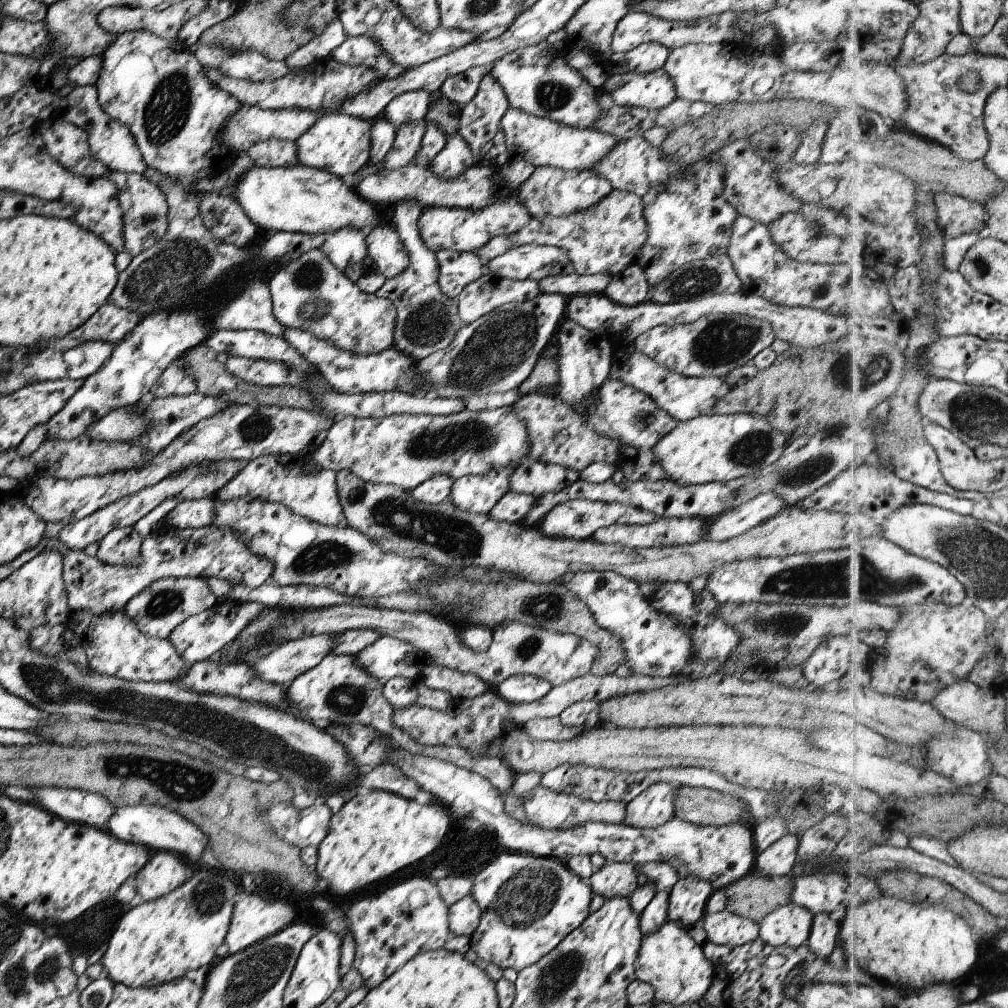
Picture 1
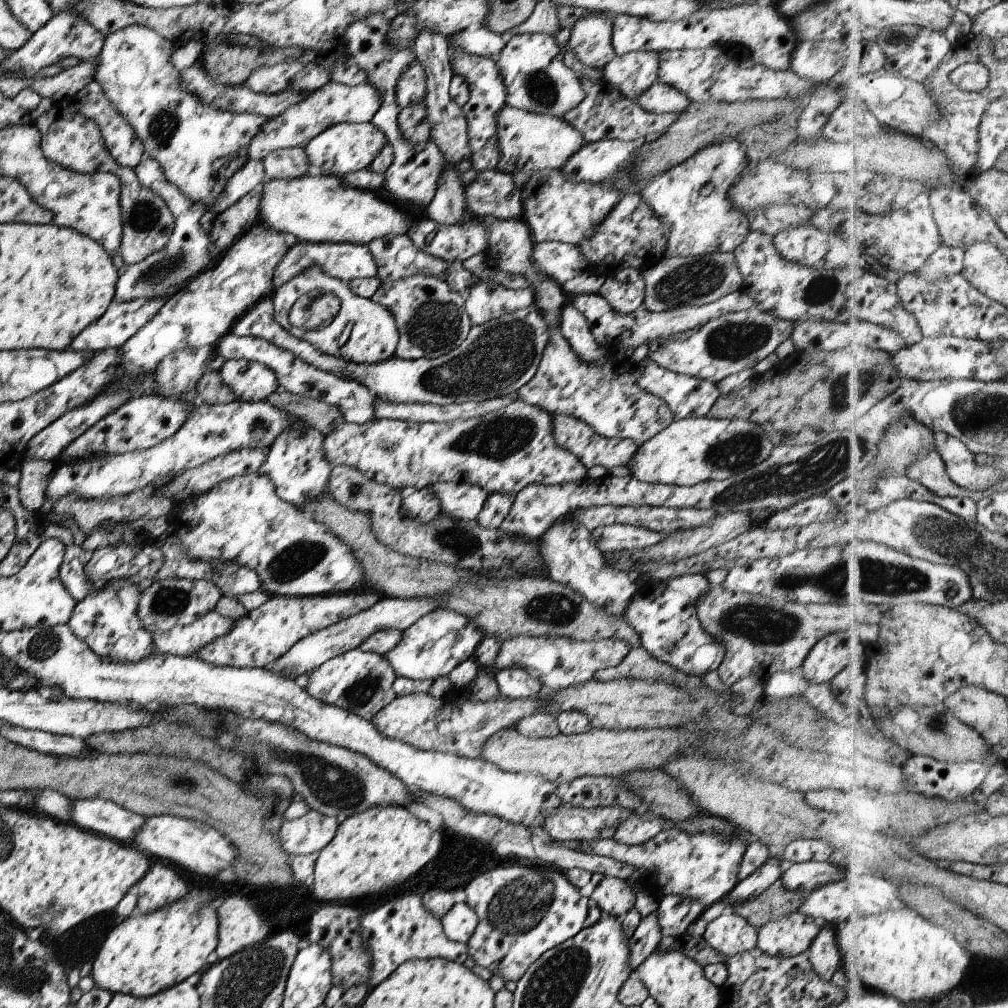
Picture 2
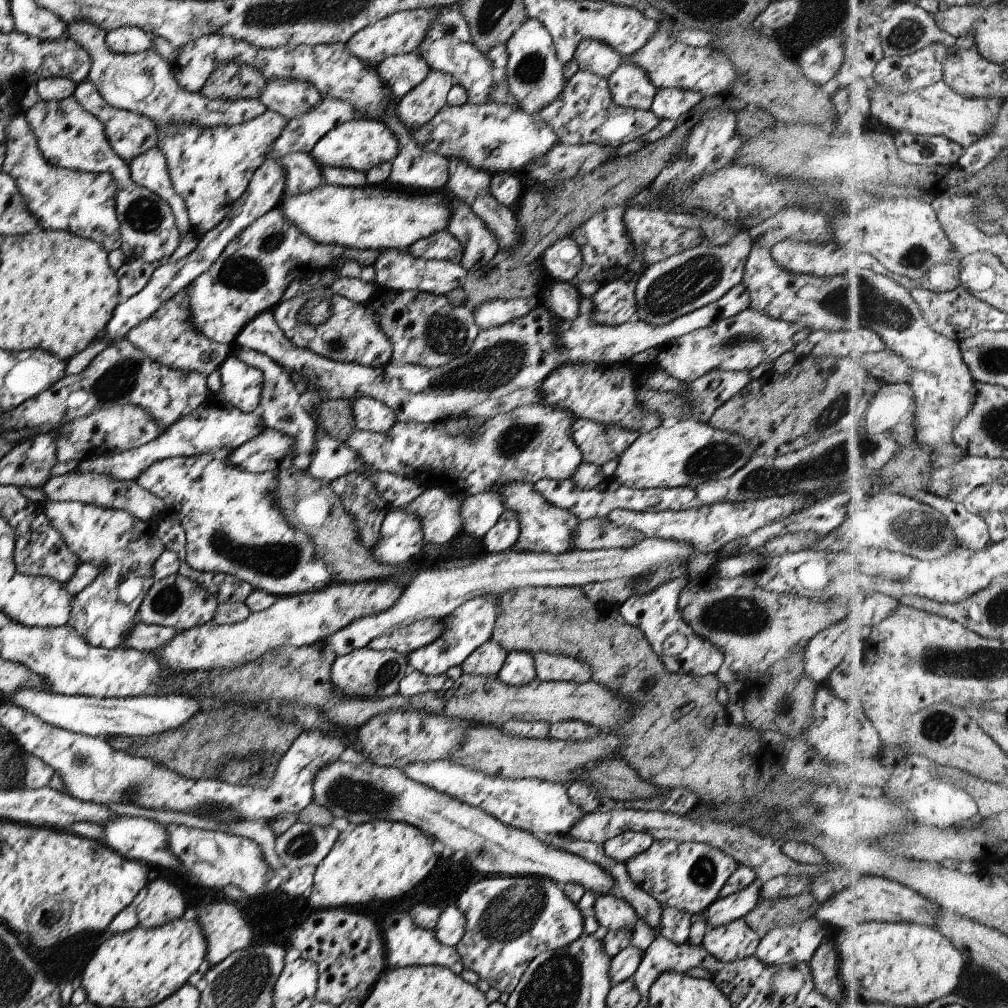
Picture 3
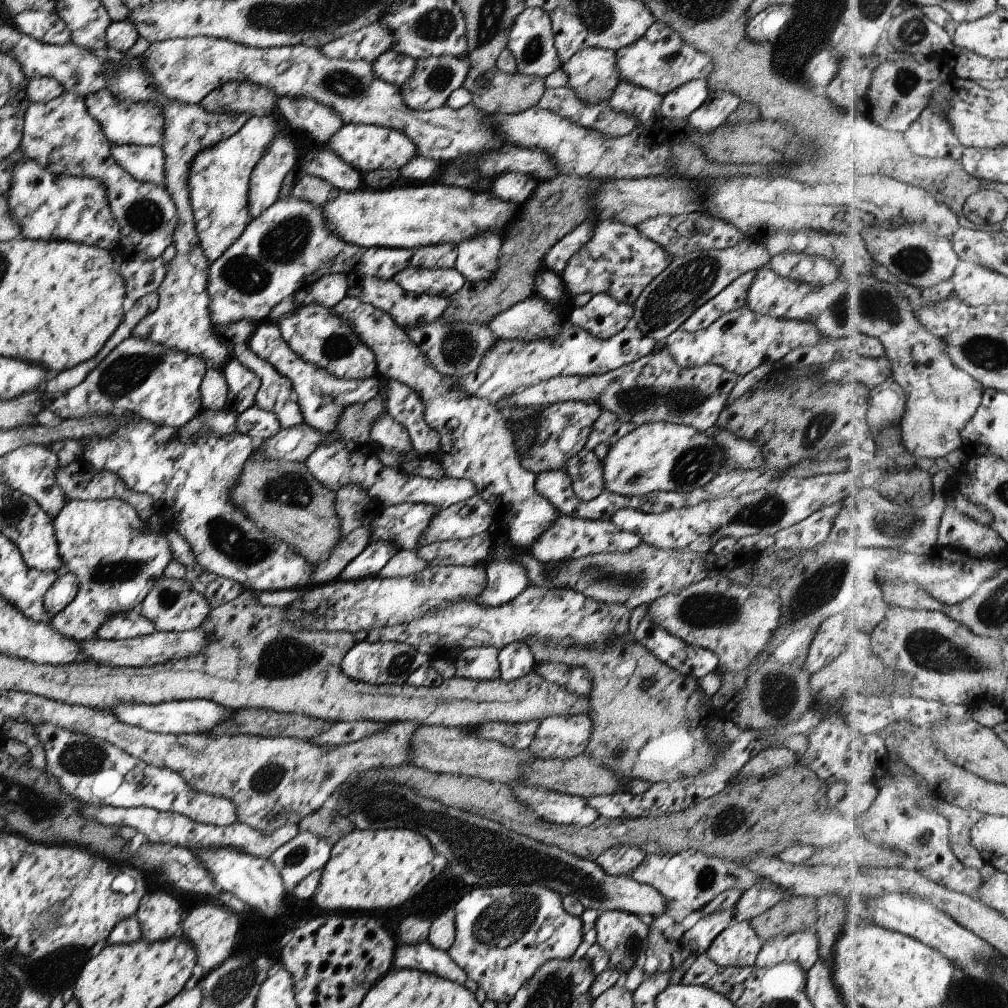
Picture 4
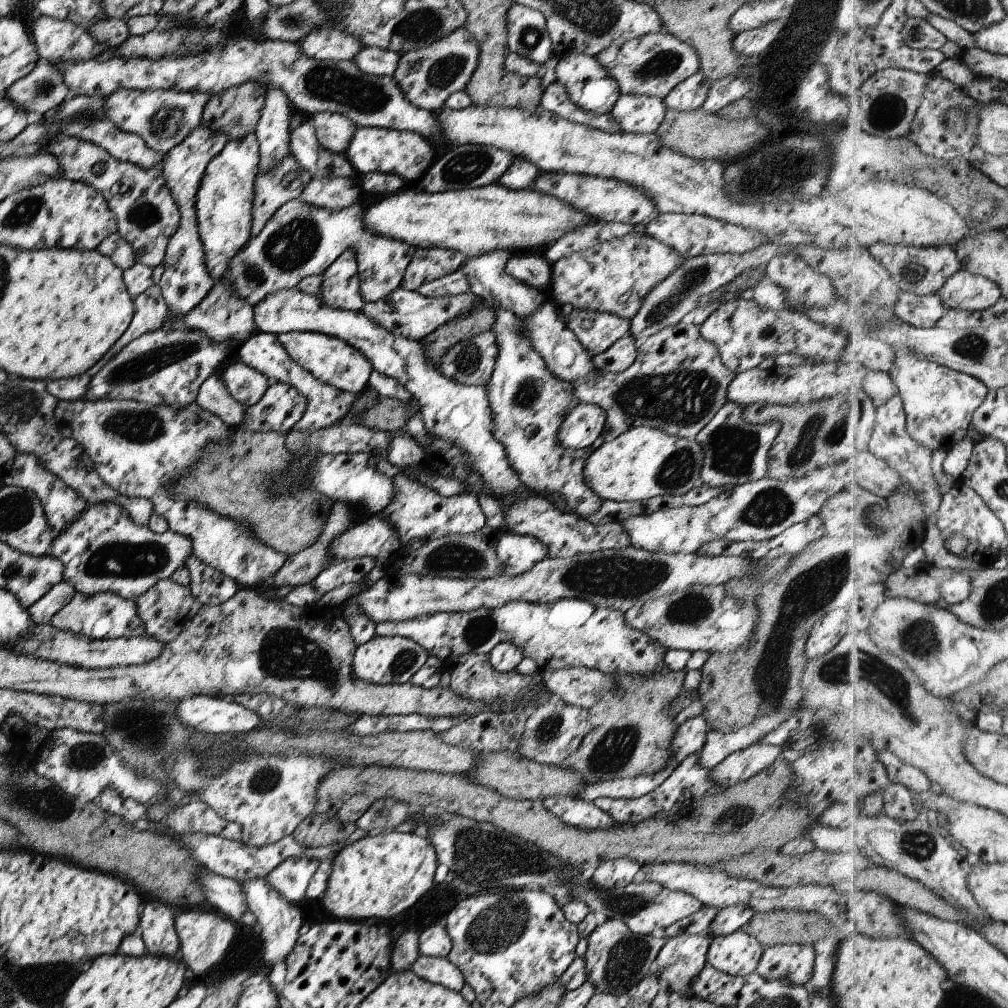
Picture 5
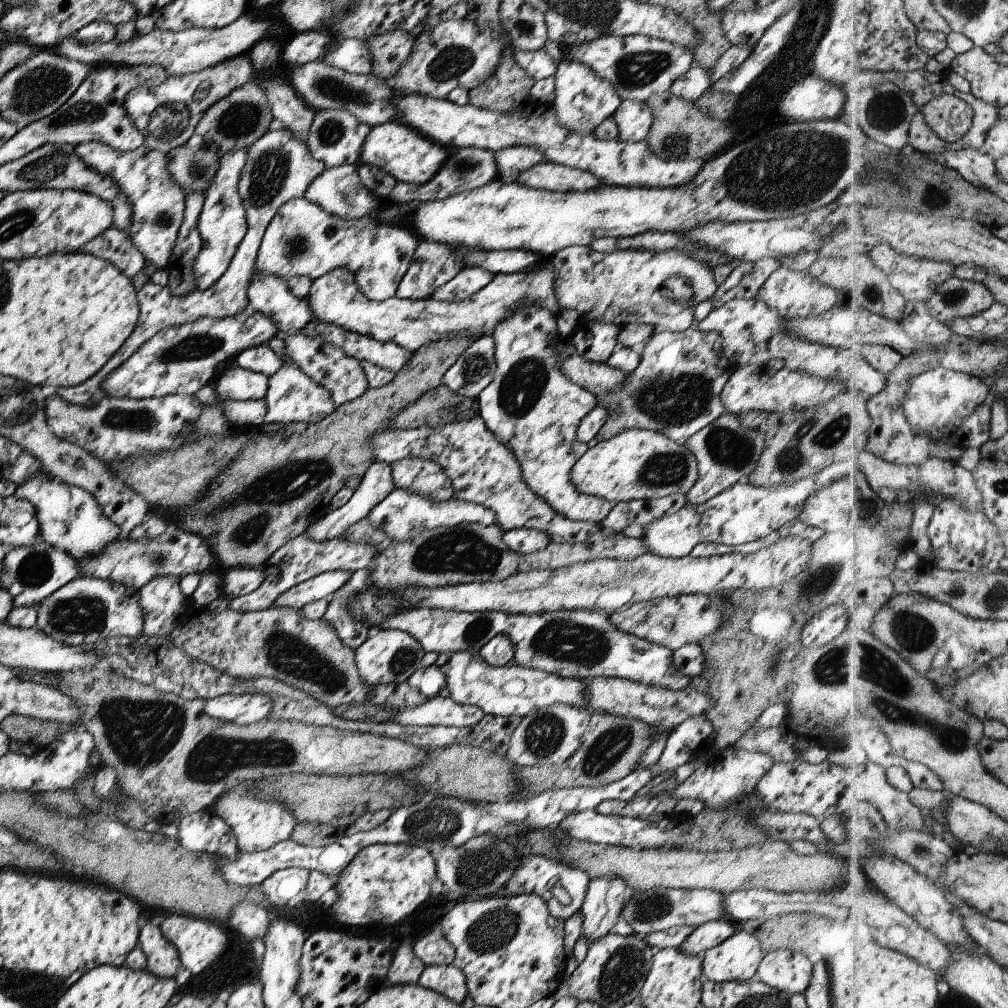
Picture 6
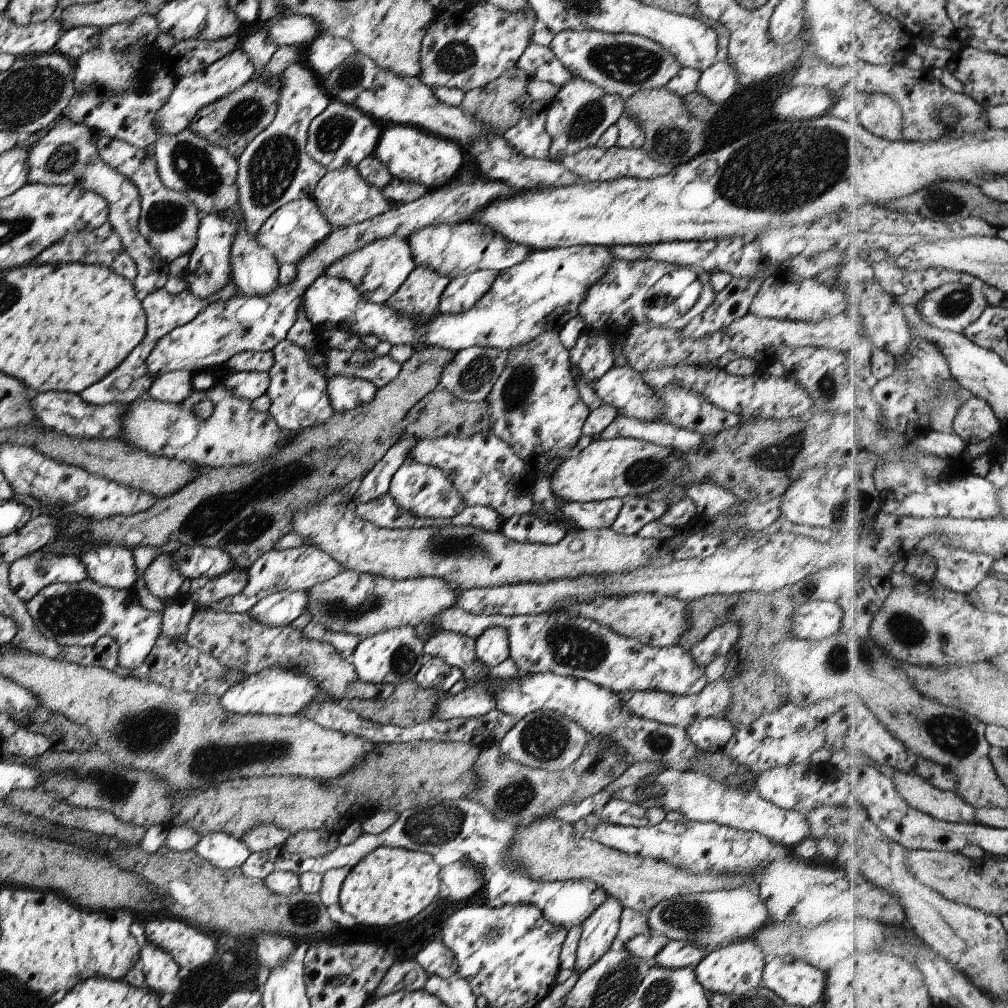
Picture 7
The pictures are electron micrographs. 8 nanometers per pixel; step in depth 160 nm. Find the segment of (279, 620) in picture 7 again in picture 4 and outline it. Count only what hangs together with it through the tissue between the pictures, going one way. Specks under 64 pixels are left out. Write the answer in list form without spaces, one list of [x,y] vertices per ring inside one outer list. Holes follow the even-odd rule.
[[[369,543],[355,558],[345,564],[337,579],[354,581],[373,577],[397,550],[399,548],[392,543]]]

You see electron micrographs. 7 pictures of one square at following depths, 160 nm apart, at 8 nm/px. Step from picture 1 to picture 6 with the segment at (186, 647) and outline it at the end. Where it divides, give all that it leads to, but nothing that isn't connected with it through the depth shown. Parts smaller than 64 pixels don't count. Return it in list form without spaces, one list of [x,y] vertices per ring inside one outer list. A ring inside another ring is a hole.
[[[81,575],[46,596],[36,609],[35,628],[57,642],[76,647],[107,637],[138,637],[142,634],[142,608],[138,591],[110,580]]]

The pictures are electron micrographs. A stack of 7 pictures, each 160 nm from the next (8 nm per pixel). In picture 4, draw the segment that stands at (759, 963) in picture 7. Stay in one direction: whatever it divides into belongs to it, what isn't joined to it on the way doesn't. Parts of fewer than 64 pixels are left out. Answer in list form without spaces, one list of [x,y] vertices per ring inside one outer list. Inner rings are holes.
[[[731,921],[715,935],[705,953],[720,967],[753,967],[761,945],[747,921]]]

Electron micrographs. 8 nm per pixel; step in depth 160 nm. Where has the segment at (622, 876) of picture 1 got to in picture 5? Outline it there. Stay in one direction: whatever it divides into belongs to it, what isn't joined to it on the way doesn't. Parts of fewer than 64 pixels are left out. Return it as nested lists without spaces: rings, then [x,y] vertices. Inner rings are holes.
[[[609,918],[596,926],[587,938],[585,958],[586,981],[595,984],[595,993],[607,992],[623,1000],[626,992],[652,970],[657,952],[660,952],[666,939],[659,934],[638,936],[627,927],[625,922]]]

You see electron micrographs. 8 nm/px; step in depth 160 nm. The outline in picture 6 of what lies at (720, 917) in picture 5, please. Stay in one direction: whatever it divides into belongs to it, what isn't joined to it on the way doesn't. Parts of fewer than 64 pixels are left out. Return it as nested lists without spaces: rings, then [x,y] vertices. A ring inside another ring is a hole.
[[[719,919],[707,921],[705,924],[695,927],[683,942],[680,942],[678,951],[684,955],[701,955],[706,950],[721,944],[733,934],[732,921]]]

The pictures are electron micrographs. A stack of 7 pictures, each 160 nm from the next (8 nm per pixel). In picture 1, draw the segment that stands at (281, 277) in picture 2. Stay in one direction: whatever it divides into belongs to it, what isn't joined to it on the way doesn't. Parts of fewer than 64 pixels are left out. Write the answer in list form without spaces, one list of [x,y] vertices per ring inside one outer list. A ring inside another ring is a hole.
[[[237,154],[233,158],[235,161],[225,172],[221,174],[211,174],[207,178],[197,180],[193,190],[187,190],[187,184],[175,184],[171,182],[167,176],[161,175],[157,170],[146,168],[142,174],[157,187],[161,188],[162,194],[165,196],[165,201],[168,207],[167,210],[167,229],[162,238],[159,238],[151,248],[139,252],[131,258],[131,262],[125,270],[118,273],[117,282],[107,301],[115,304],[119,309],[127,309],[129,312],[137,312],[142,318],[154,312],[181,312],[181,310],[197,310],[197,312],[208,313],[208,322],[211,328],[224,329],[231,331],[255,330],[263,332],[275,337],[281,337],[284,328],[272,314],[272,301],[268,292],[268,285],[264,283],[264,268],[267,264],[273,262],[275,258],[280,258],[283,266],[286,266],[295,260],[303,252],[317,248],[323,252],[324,256],[329,258],[329,262],[339,270],[351,282],[356,283],[359,276],[366,273],[376,272],[373,260],[367,256],[365,247],[365,236],[368,230],[361,228],[339,228],[336,232],[323,232],[320,234],[302,234],[286,231],[276,231],[275,234],[269,236],[262,244],[257,246],[254,251],[250,246],[235,247],[229,244],[219,242],[217,238],[213,238],[209,234],[209,230],[202,224],[201,215],[197,210],[197,202],[199,197],[205,193],[222,193],[223,195],[233,194],[233,184],[237,182],[239,176],[243,176],[253,162],[245,156],[245,154]]]

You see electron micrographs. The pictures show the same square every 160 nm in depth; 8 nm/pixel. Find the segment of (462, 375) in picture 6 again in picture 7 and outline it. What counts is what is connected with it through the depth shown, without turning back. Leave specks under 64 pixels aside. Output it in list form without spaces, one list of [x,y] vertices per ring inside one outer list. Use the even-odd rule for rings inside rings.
[[[471,347],[457,351],[453,358],[441,369],[435,389],[443,389],[456,399],[464,401],[485,401],[493,383],[505,368],[508,350],[495,347]]]

